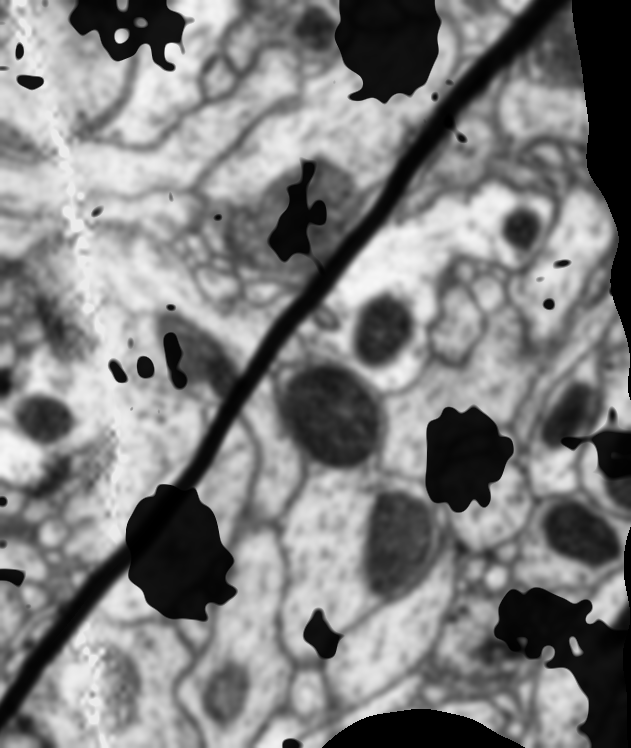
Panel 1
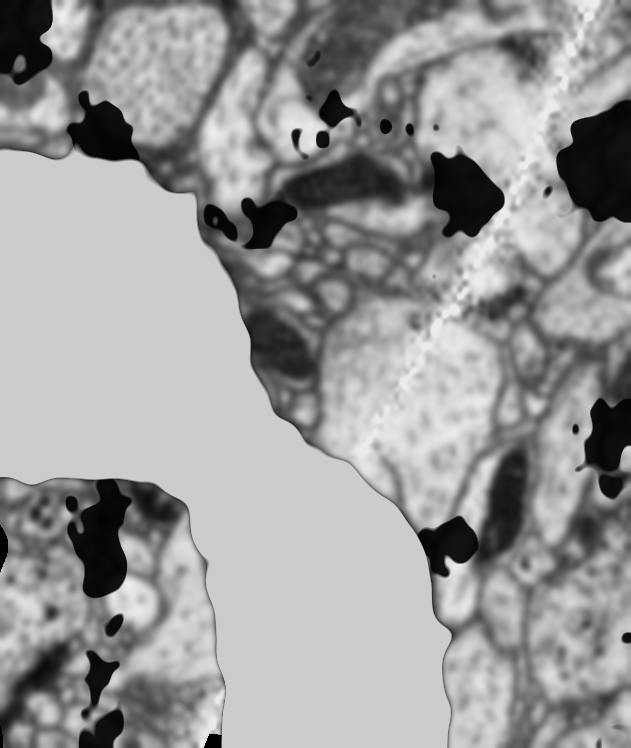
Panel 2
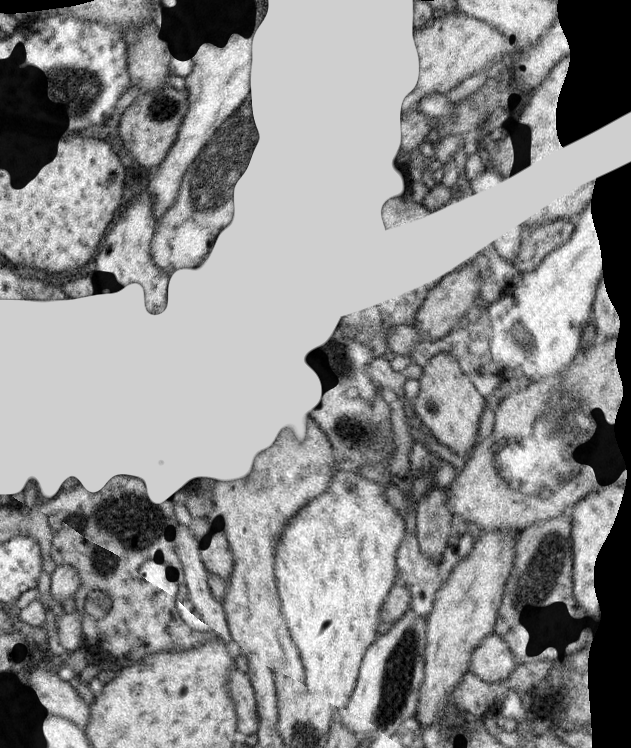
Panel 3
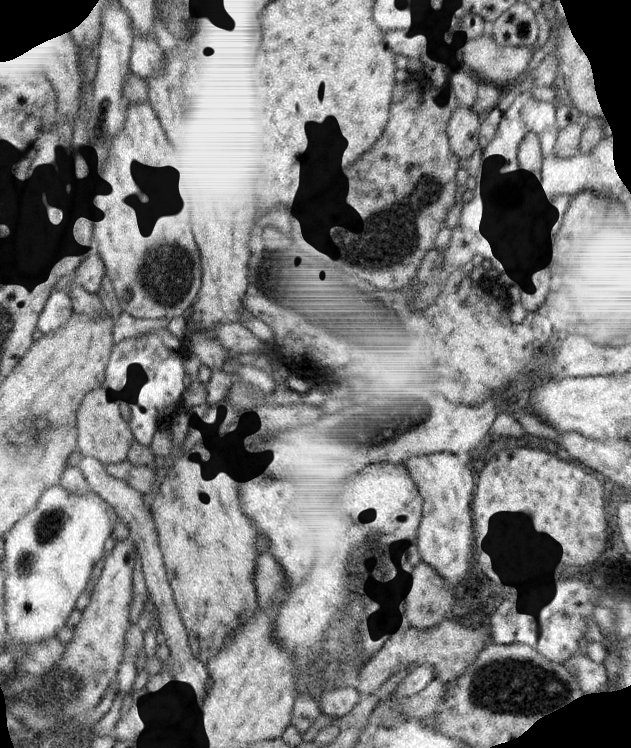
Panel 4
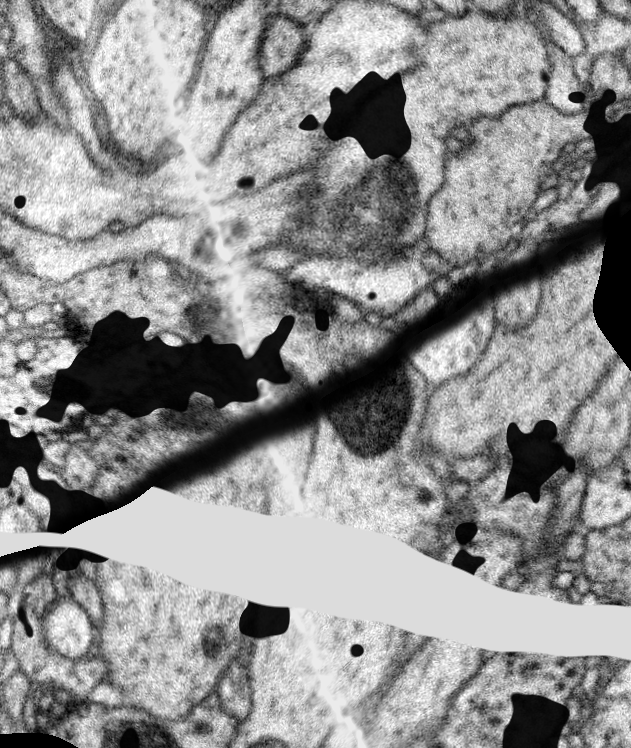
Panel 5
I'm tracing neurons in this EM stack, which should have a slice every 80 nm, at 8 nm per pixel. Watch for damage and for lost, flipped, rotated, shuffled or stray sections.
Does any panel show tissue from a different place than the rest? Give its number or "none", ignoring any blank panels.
none

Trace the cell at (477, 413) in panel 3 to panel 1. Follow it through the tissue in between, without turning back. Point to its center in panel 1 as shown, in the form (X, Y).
(463, 320)

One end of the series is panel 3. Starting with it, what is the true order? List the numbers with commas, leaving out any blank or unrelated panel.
3, 2, 4, 5, 1

